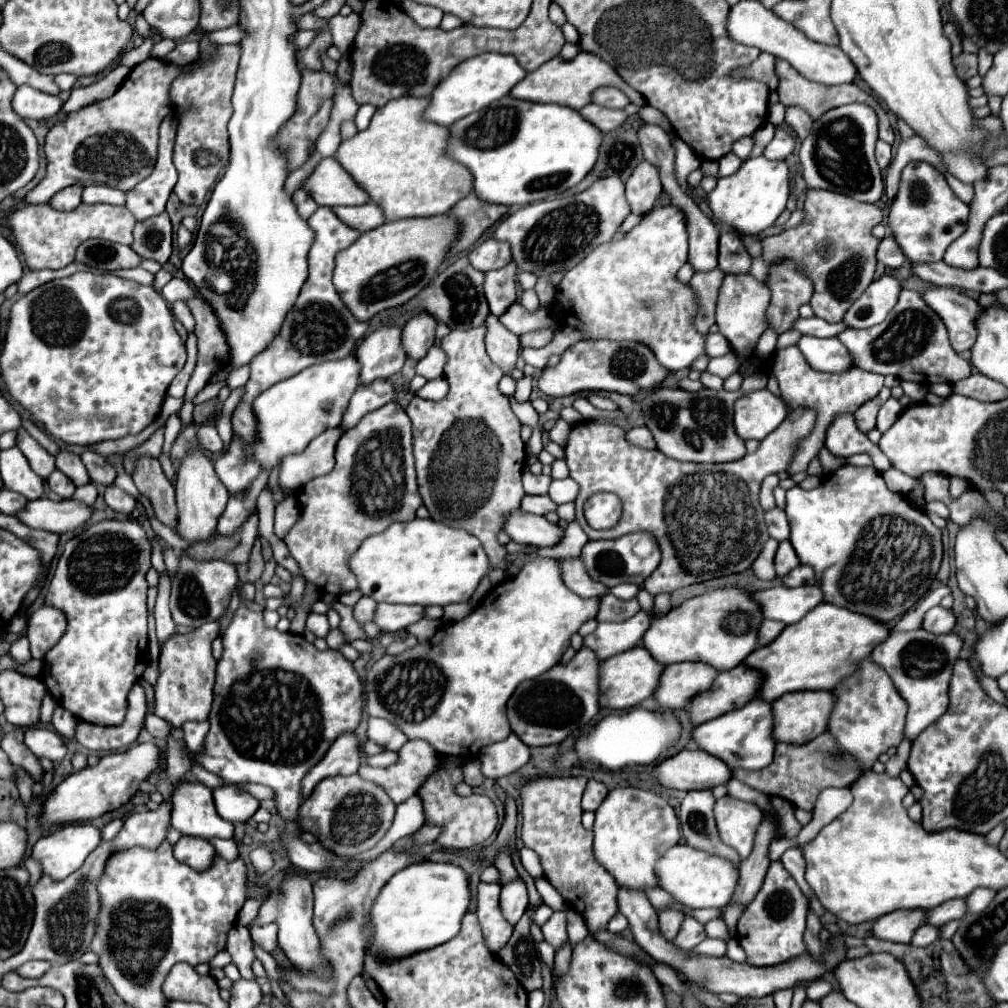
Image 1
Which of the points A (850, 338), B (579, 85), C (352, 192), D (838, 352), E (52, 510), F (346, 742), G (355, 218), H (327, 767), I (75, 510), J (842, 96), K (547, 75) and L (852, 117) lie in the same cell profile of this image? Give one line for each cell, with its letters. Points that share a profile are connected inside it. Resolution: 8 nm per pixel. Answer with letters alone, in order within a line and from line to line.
A
B K
C
D
E I
F H
G
J
L

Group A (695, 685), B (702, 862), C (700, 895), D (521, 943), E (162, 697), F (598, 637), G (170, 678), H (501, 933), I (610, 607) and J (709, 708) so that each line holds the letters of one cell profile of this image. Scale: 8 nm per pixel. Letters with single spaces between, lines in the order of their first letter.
A
B C
D
E G
F
H
I
J

